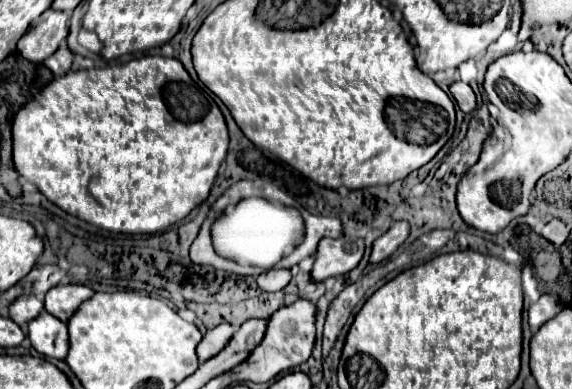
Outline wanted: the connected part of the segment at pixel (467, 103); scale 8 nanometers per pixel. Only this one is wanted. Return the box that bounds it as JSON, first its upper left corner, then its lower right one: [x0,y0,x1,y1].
[449,80,477,112]

